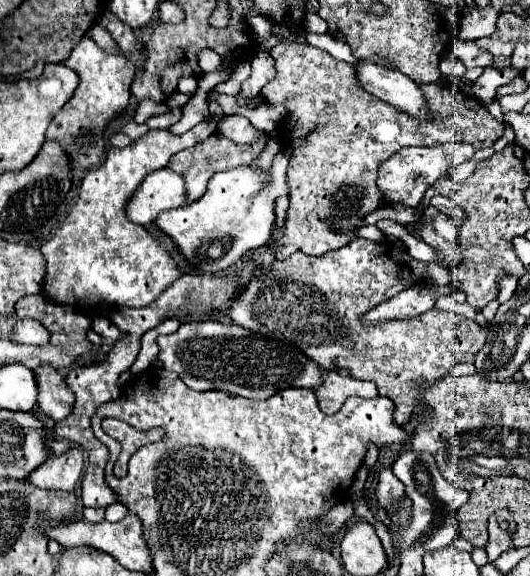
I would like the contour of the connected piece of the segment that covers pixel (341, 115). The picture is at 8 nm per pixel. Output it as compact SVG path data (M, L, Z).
M281 40L277 46L271 48L271 56L275 58L277 76L263 88L261 96L267 104L283 104L285 118L281 120L281 146L291 152L289 168L287 168L287 184L291 188L291 204L287 210L287 224L285 236L275 244L275 258L283 260L295 250L303 254L319 254L337 250L351 242L353 230L365 224L365 216L383 204L383 194L377 188L377 168L383 160L405 146L435 146L445 142L459 142L458 136L465 139L476 150L485 146L493 146L493 142L503 134L505 126L497 118L493 118L485 104L479 104L473 96L467 96L459 90L457 84L447 80L439 80L433 84L421 84L420 88L427 100L427 108L431 116L427 120L415 120L413 116L405 116L399 108L391 108L391 104L377 100L369 92L365 92L357 78L351 64L335 60L325 50Z

